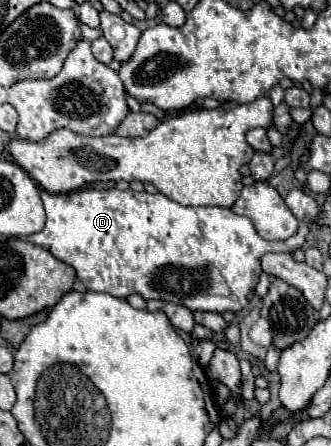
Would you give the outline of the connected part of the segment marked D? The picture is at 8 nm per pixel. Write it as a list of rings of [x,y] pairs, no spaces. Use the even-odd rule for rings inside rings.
[[[85,189],[71,193],[41,191],[47,213],[47,223],[41,233],[33,233],[27,241],[45,247],[59,261],[71,265],[77,277],[89,291],[103,291],[125,299],[133,293],[145,301],[163,299],[187,307],[189,311],[243,311],[255,295],[255,285],[261,275],[261,257],[269,251],[295,253],[303,247],[309,224],[301,223],[299,231],[285,241],[265,241],[257,235],[251,219],[235,215],[225,207],[183,207],[169,197],[157,193],[137,193],[133,189]]]

